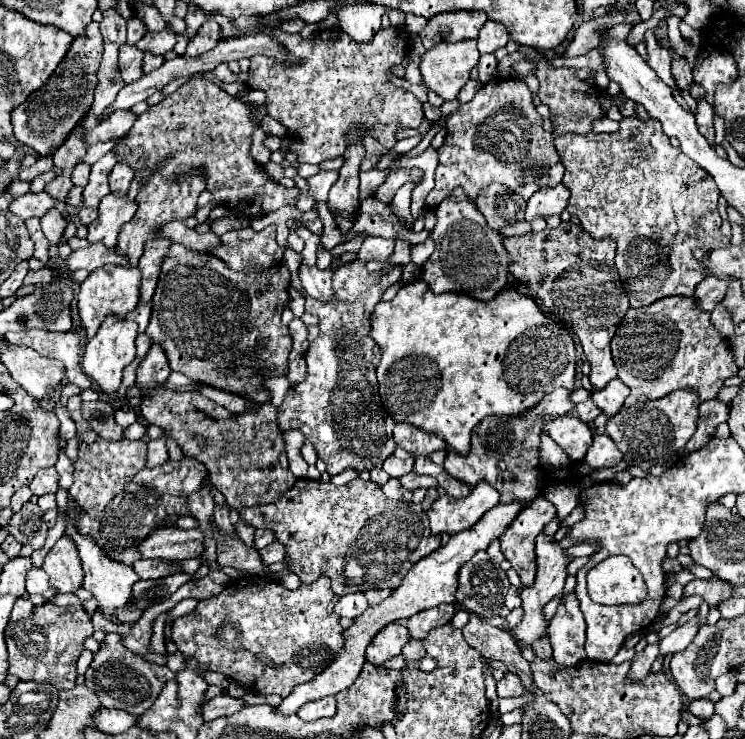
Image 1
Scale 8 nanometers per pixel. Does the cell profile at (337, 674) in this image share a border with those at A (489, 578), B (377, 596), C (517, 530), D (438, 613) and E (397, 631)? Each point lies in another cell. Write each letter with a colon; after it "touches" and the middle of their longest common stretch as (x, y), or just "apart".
A: touches (459, 570)
B: touches (382, 601)
C: touches (512, 521)
D: touches (425, 609)
E: touches (375, 635)

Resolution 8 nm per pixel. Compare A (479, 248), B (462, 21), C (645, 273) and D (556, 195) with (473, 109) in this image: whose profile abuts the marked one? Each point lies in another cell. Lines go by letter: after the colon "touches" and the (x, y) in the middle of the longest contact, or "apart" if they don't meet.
A: touches (452, 193)
B: apart
C: touches (559, 157)
D: touches (544, 187)

